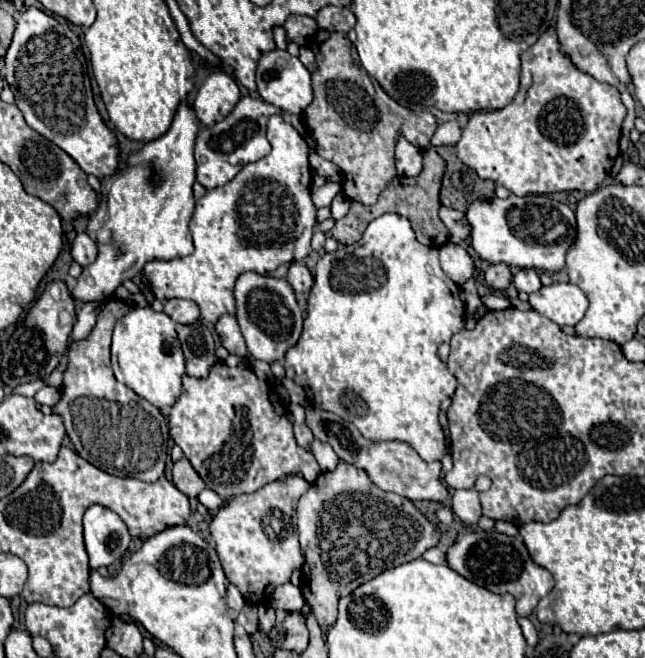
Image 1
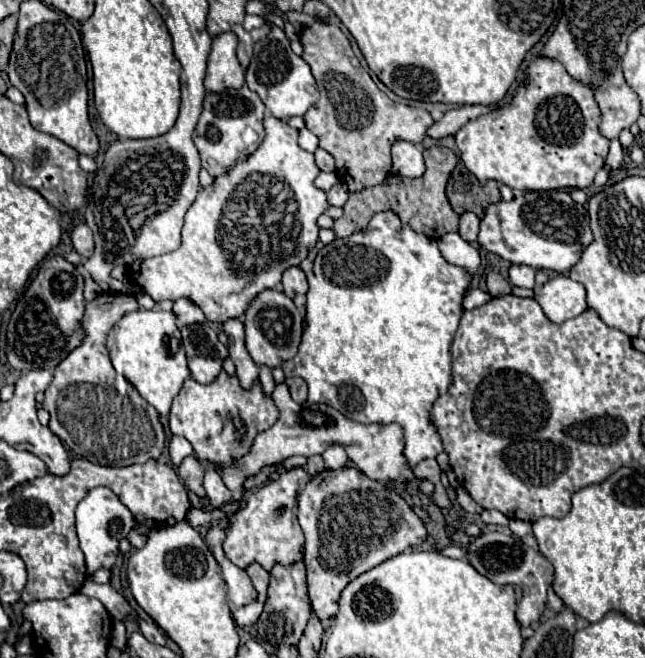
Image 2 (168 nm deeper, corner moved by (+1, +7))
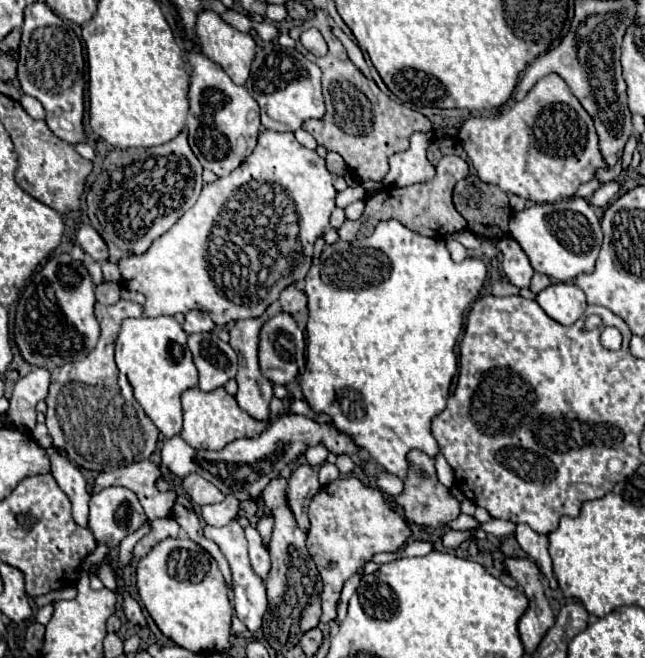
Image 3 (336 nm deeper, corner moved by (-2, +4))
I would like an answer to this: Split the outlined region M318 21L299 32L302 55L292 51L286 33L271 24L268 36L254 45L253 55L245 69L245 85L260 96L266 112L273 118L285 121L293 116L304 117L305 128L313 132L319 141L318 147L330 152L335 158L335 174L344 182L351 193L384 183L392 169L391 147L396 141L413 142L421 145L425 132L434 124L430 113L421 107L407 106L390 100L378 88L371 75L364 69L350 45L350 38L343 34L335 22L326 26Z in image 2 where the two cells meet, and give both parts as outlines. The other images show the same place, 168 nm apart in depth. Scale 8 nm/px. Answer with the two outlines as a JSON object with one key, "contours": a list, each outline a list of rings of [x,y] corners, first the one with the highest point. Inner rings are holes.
{"contours":[[[[318,21],[299,32],[303,48],[301,58],[310,65],[319,91],[318,103],[304,114],[305,128],[313,132],[319,141],[318,147],[330,152],[335,158],[335,174],[344,182],[351,193],[384,183],[392,169],[391,147],[396,141],[413,142],[421,145],[425,132],[434,124],[430,113],[421,107],[407,106],[390,100],[378,88],[371,75],[364,69],[350,45],[350,38],[343,34],[339,24],[335,22],[326,26],[326,21]]],[[[271,24],[270,27],[270,34],[254,45],[250,64],[245,69],[245,85],[260,96],[266,112],[273,118],[285,121],[293,116],[304,117],[306,111],[318,103],[316,80],[310,65],[292,51],[286,33],[277,25]]]]}

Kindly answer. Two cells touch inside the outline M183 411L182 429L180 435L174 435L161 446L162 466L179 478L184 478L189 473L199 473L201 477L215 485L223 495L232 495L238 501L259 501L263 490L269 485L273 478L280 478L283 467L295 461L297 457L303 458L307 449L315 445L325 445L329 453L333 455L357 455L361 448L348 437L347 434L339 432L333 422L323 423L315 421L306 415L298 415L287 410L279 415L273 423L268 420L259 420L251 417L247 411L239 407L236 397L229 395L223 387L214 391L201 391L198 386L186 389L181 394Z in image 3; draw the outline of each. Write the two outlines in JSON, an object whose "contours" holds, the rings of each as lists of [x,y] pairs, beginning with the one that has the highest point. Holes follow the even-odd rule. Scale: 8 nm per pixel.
{"contours":[[[[198,386],[191,387],[181,394],[181,403],[183,420],[180,436],[195,449],[219,451],[238,439],[259,437],[270,425],[268,420],[254,419],[241,409],[236,397],[229,395],[223,387],[209,392],[201,391]]],[[[287,410],[279,418],[260,433],[259,437],[252,439],[241,438],[227,444],[219,451],[195,449],[187,444],[180,435],[174,435],[161,446],[162,466],[179,478],[189,473],[199,473],[201,477],[215,485],[223,495],[232,495],[238,501],[259,501],[263,490],[273,478],[280,478],[283,467],[295,461],[297,457],[303,458],[307,449],[315,445],[325,445],[333,455],[357,455],[361,448],[348,437],[339,432],[333,422],[323,423],[315,421],[306,415],[298,415]]]]}

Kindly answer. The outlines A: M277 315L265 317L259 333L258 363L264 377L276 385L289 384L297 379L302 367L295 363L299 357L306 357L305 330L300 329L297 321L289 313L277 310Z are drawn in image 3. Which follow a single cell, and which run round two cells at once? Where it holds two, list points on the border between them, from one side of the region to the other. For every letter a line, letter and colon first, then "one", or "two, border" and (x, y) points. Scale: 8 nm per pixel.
A: one

